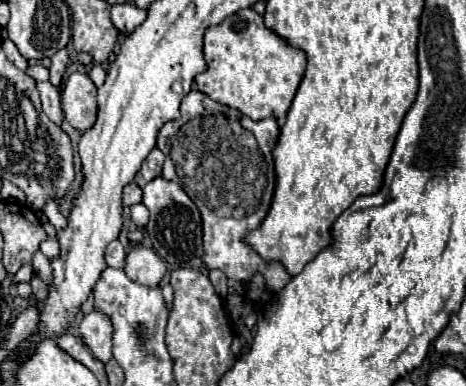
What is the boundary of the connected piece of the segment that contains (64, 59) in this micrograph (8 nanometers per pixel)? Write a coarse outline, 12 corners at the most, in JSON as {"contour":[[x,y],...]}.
{"contour":[[67,50],[51,56],[51,82],[61,84],[69,56]]}

